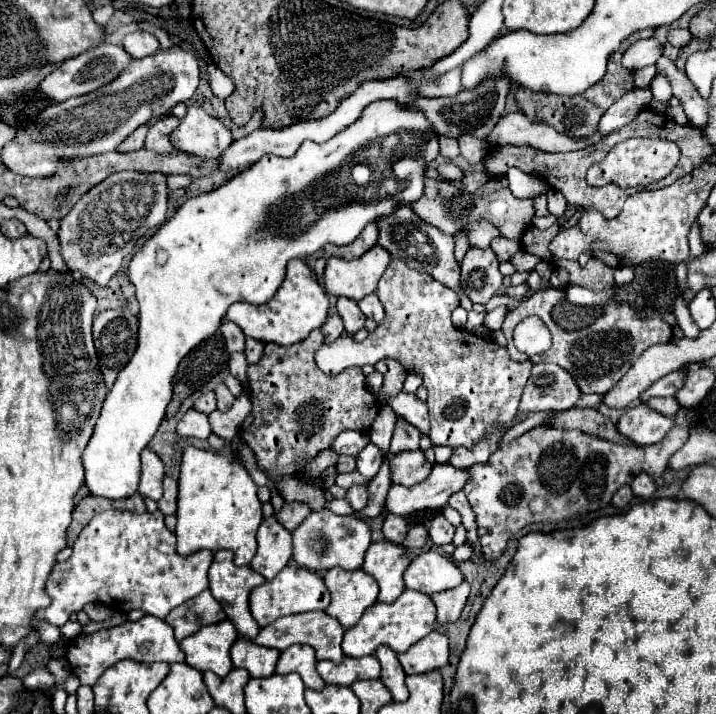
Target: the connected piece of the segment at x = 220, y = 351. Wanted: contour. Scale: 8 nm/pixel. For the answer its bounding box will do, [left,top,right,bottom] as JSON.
[166,334,228,418]

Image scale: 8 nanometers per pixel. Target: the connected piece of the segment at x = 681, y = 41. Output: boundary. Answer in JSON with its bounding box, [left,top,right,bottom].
[668,30,692,48]

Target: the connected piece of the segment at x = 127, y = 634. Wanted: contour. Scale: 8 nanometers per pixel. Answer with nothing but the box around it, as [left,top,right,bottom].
[66,616,184,686]

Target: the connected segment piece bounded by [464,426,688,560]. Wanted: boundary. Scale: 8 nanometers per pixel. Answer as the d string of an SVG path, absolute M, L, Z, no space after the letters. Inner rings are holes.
M538 426L518 436L514 442L504 444L492 454L492 458L486 464L470 466L468 470L470 480L464 486L464 494L476 514L478 538L482 544L484 558L486 560L500 558L506 548L506 542L526 524L562 522L566 518L574 518L576 514L586 514L586 512L608 506L612 500L612 494L620 486L630 484L632 478L640 472L646 472L656 480L666 470L668 458L678 448L682 448L686 440L688 440L688 428L682 428L682 426L674 426L662 442L652 444L652 446L618 446L608 440L584 434L580 430Z

